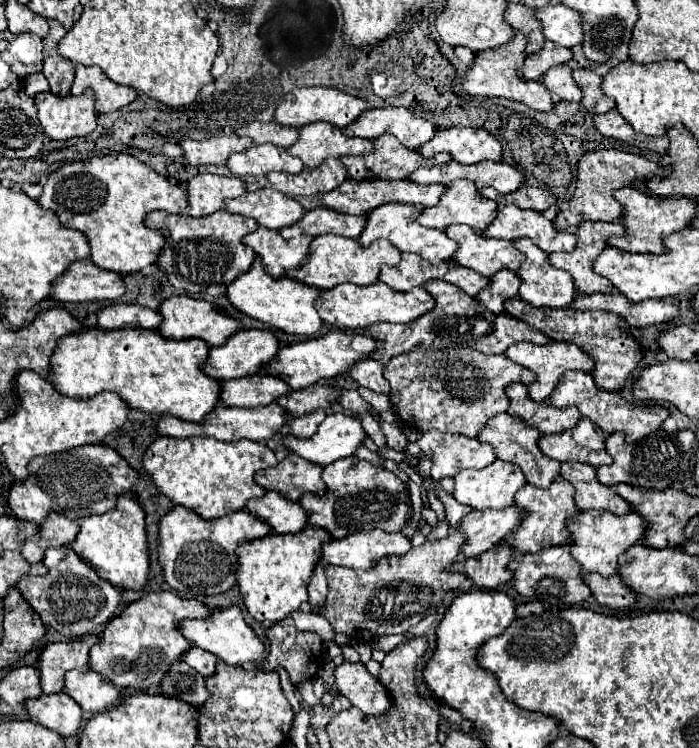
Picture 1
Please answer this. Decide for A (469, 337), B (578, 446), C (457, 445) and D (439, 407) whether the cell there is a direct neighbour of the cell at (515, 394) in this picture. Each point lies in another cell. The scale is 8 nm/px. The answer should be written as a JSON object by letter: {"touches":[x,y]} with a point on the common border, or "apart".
{"A":"apart","B":{"touches":[564,430]},"C":"apart","D":{"touches":[505,393]}}

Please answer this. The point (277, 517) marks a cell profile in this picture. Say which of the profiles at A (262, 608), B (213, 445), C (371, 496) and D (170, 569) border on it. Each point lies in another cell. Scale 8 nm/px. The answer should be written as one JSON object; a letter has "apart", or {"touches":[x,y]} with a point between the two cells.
{"A":{"touches":[291,532]},"B":{"touches":[253,498]},"C":{"touches":[303,510]},"D":{"touches":[260,519]}}

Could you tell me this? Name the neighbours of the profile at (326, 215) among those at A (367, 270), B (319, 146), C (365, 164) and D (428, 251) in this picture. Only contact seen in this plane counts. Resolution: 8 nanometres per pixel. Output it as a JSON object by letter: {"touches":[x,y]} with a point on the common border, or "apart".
{"A":{"touches":[336,235]},"B":"apart","C":"apart","D":{"touches":[362,228]}}

